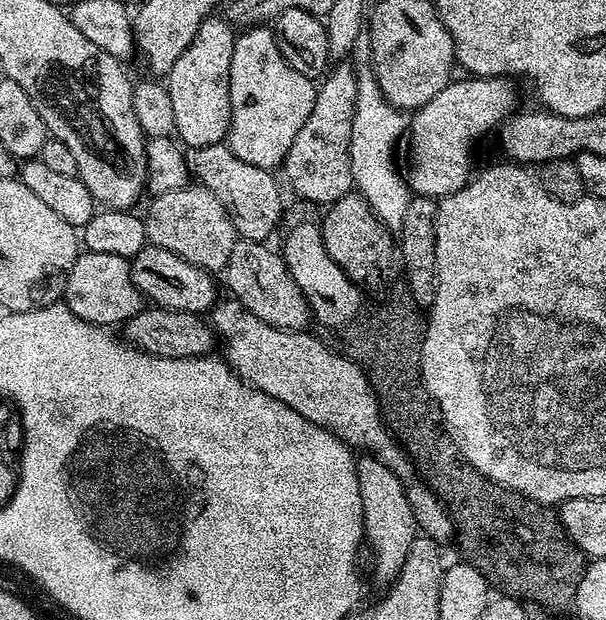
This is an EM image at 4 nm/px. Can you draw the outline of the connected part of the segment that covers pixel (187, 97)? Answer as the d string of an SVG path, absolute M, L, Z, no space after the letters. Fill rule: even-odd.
M210 16L202 22L195 40L175 60L167 75L171 104L175 107L175 134L189 148L225 142L231 124L229 69L235 30L224 17L217 17Z

